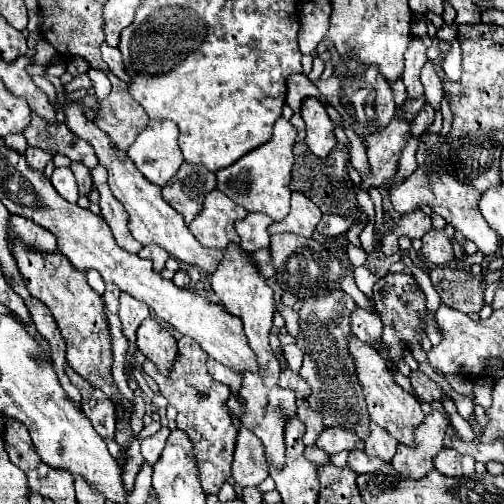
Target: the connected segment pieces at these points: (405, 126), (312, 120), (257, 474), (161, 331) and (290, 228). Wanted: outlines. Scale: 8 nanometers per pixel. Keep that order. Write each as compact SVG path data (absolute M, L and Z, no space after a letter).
M398 110L398 116L380 134L366 136L366 154L370 172L366 176L362 174L358 186L364 192L368 192L370 188L380 188L384 180L396 172L396 162L410 136L410 124L402 120L400 114L402 110Z
M306 98L302 104L300 116L306 122L306 144L308 148L322 160L330 154L330 150L336 146L334 138L334 124L326 114L326 108L316 98Z
M240 428L232 464L232 478L234 484L240 488L258 486L264 478L268 478L268 464L264 462L262 446L256 442L254 434Z
M148 318L138 328L138 350L150 358L158 368L170 368L172 362L178 356L176 338L166 330L162 324L158 324L154 318Z
M292 192L292 210L290 210L290 214L278 224L270 224L268 232L270 234L292 232L292 234L308 238L308 236L312 236L312 232L314 232L316 224L320 222L320 218L322 218L322 212L310 198L306 198L300 192Z

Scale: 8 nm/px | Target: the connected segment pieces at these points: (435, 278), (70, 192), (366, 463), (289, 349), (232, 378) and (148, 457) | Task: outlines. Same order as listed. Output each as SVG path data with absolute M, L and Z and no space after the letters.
M432 268L432 284L440 294L442 302L464 314L480 312L484 306L484 276L474 276L462 268Z
M56 168L50 182L56 188L56 192L62 198L66 198L68 202L78 200L78 186L76 186L76 180L74 180L74 174L70 168Z
M352 450L348 456L348 468L354 470L356 474L372 474L382 466L384 462L380 458L368 458L362 450Z
M288 344L288 346L282 346L282 352L284 352L288 368L292 372L298 372L302 366L302 350L296 344Z
M207 362L207 368L210 376L226 386L230 386L230 390L238 390L240 382L242 382L242 376L240 372L234 372L226 366L222 366L219 362Z
M164 434L164 436L150 436L150 438L146 438L146 440L140 442L140 446L142 446L142 456L144 456L146 464L154 466L154 464L158 462L158 458L160 458L160 454L162 454L162 450L164 450L166 438L168 438L166 434Z

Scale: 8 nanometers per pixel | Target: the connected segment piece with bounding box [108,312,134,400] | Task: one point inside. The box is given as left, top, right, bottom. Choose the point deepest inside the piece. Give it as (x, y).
(120, 347)

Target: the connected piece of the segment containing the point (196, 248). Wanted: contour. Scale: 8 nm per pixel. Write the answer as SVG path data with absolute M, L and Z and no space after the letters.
M86 96L84 98L84 106L80 104L74 104L70 102L68 106L62 106L62 110L66 112L66 122L68 122L68 128L78 134L80 138L84 138L86 142L92 144L92 148L96 150L96 156L98 156L98 162L108 170L108 186L114 194L116 200L122 202L122 206L126 208L128 216L130 216L130 222L128 222L128 228L132 232L132 236L140 242L140 244L158 244L162 246L172 258L184 262L184 264L190 264L190 266L198 266L202 272L206 274L212 274L216 272L216 266L220 264L220 258L224 256L224 250L216 250L216 248L204 248L188 230L184 218L180 212L176 212L160 194L160 186L148 182L134 166L134 162L124 154L120 152L112 142L110 138L100 132L100 128L94 126L94 122L88 122L84 118L84 108L86 106L94 106L96 100L94 96Z

